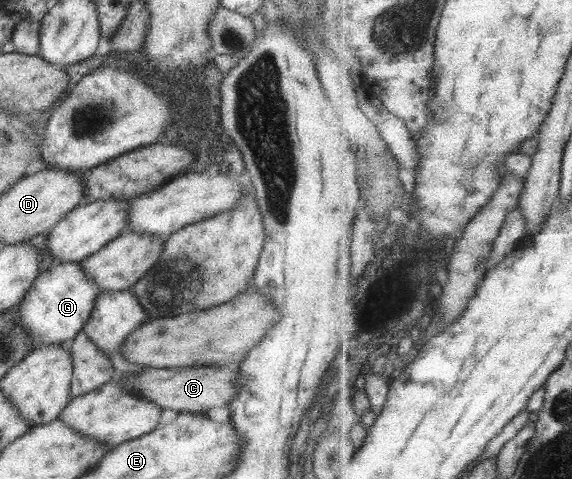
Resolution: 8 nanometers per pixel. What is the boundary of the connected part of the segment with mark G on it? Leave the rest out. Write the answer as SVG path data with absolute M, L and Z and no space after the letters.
M79 262L52 264L46 271L37 274L30 288L17 304L17 324L31 336L31 346L40 348L73 339L88 320L99 288L86 280Z

